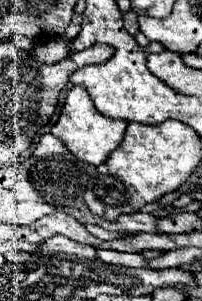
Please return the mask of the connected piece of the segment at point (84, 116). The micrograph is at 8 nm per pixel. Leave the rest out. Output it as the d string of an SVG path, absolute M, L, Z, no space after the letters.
M73 86L67 94L67 100L65 100L65 106L61 110L57 124L51 128L51 134L61 138L65 142L65 146L75 154L75 158L99 166L121 144L127 124L129 124L127 120L115 120L115 118L103 116L95 108L87 90L83 86Z

